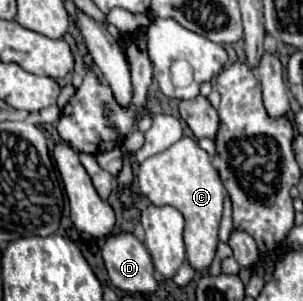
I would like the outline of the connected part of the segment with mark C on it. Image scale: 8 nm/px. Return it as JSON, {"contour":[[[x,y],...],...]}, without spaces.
{"contour":[[[183,136],[177,144],[167,148],[161,154],[155,154],[141,162],[137,172],[137,188],[149,198],[155,206],[173,206],[185,218],[185,250],[187,260],[193,270],[205,272],[217,250],[217,230],[223,214],[225,188],[217,176],[217,170],[211,166],[211,160],[205,150],[197,146],[193,138]]]}

